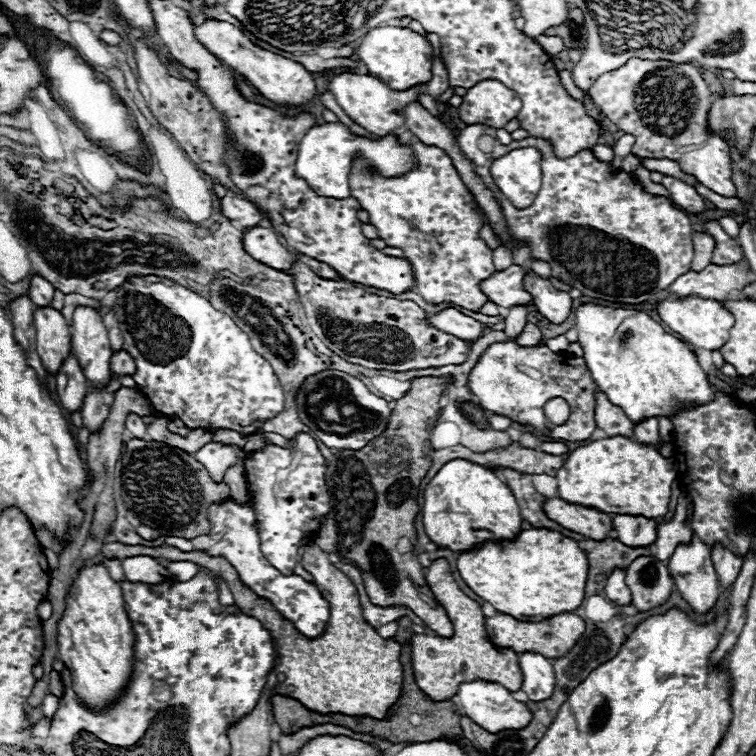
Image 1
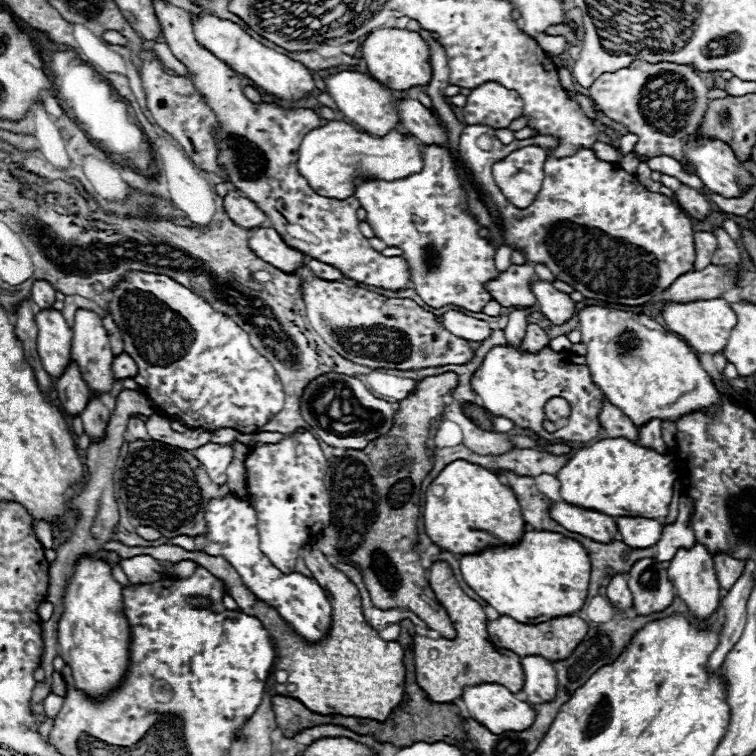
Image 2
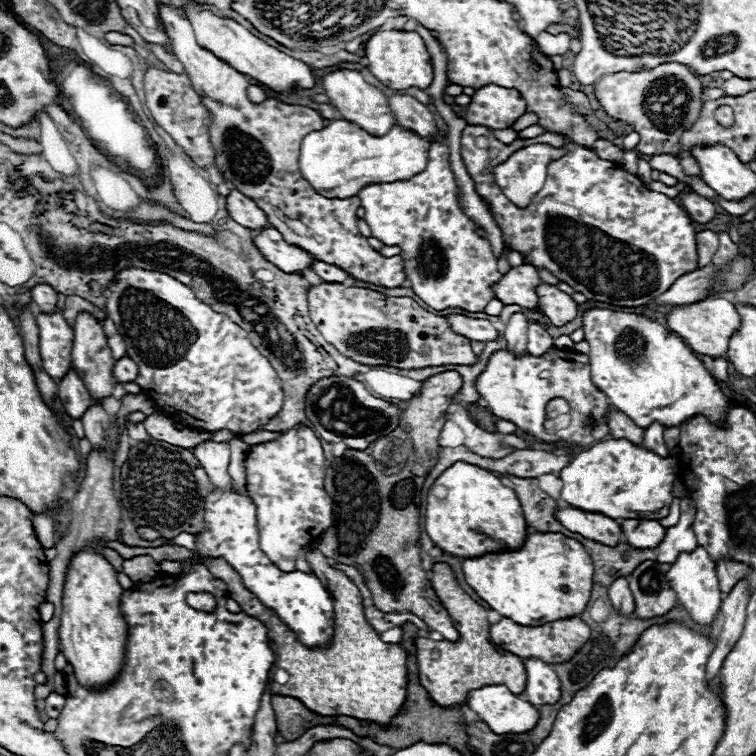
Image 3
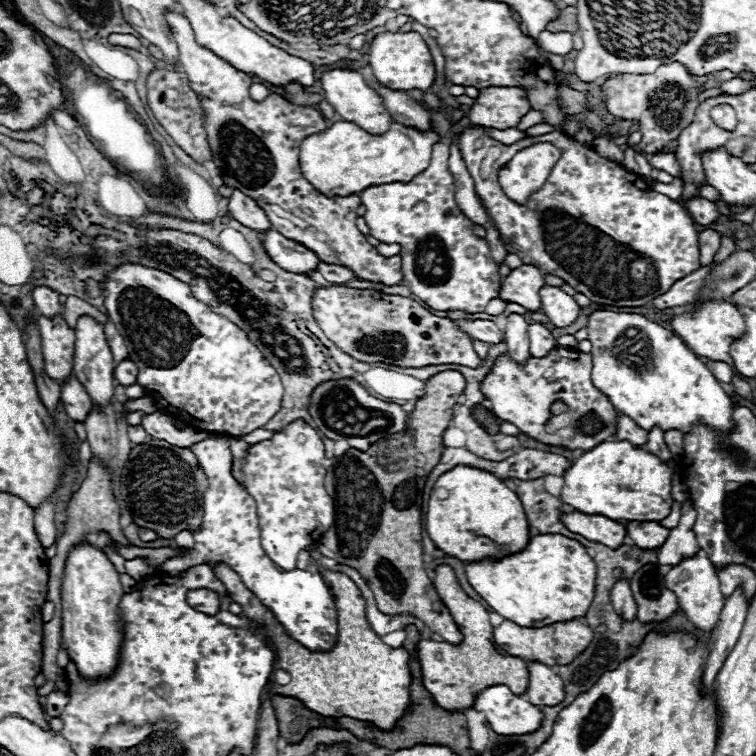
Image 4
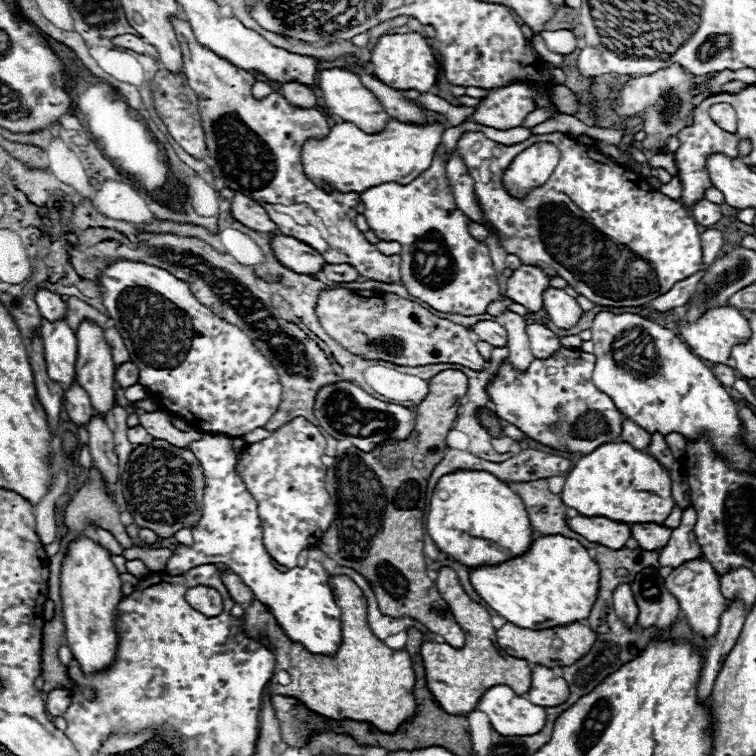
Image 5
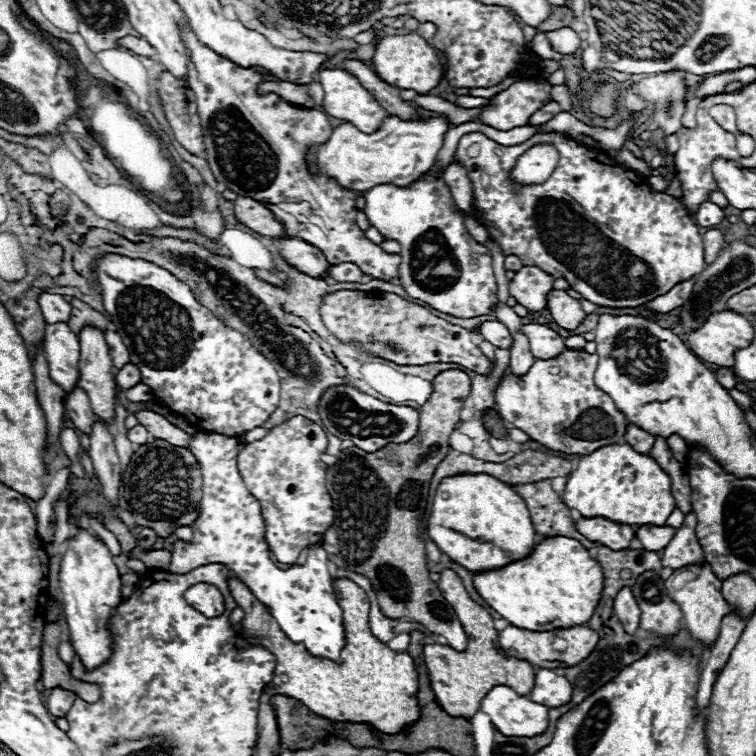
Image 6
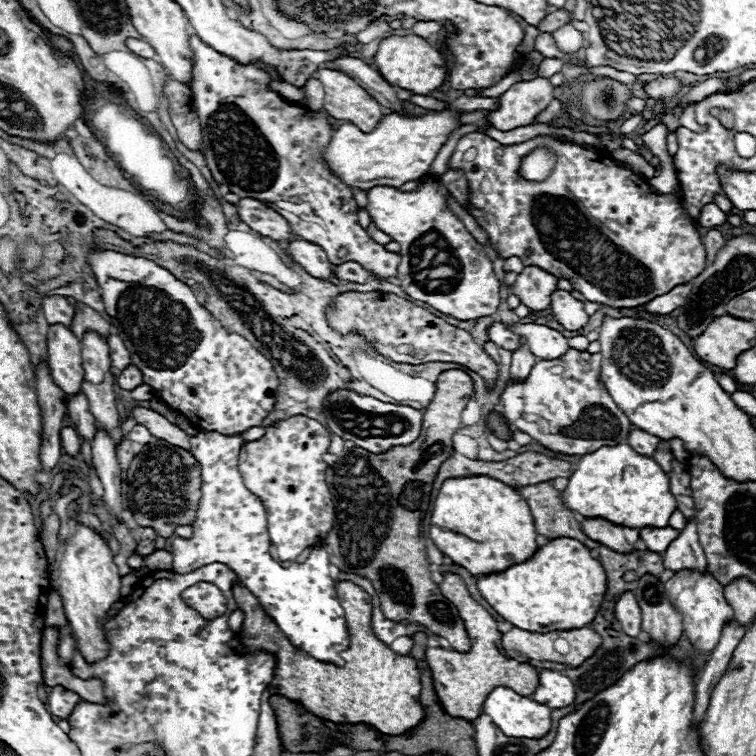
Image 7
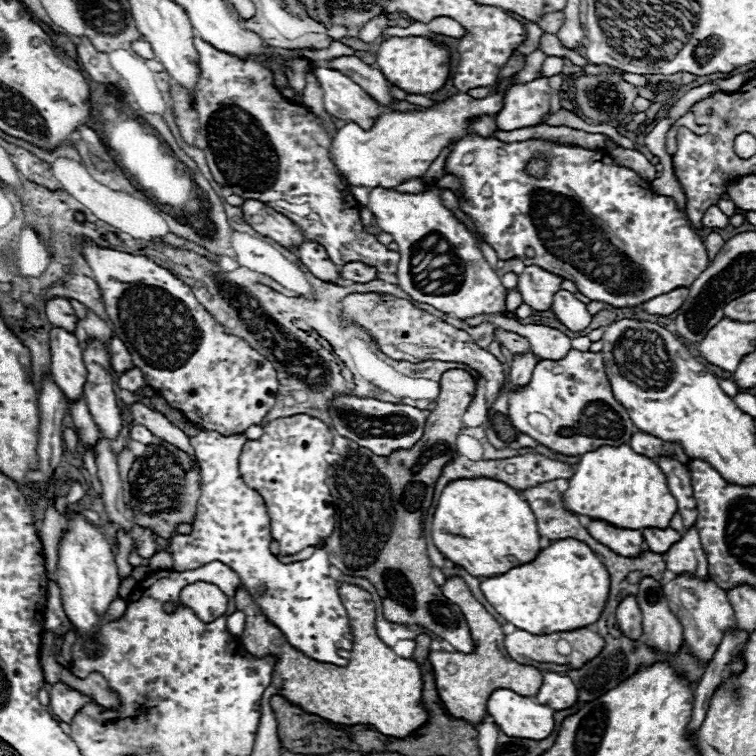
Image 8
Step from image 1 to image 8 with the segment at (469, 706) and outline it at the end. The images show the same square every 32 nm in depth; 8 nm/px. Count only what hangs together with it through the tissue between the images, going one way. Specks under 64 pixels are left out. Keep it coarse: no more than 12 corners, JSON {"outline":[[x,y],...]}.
{"outline":[[506,688],[486,712],[510,738],[542,740],[552,708]]}

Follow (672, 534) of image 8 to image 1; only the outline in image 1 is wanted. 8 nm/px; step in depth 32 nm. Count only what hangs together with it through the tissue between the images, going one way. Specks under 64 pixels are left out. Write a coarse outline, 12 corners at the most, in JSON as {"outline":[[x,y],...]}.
{"outline":[[614,514],[612,528],[626,546],[656,540],[656,520]]}

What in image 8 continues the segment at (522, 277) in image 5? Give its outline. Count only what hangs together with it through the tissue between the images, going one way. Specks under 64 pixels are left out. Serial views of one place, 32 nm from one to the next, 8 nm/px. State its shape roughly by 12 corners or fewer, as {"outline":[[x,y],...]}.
{"outline":[[526,266],[516,292],[532,310],[548,310],[562,278]]}

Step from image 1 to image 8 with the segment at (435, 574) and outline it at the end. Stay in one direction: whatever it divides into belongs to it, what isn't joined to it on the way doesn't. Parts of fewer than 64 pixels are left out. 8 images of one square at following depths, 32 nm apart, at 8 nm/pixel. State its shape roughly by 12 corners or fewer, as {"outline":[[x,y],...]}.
{"outline":[[460,576],[440,590],[460,606],[474,650],[430,650],[446,712],[476,726],[492,690],[534,696],[540,670],[502,652],[500,624]]}

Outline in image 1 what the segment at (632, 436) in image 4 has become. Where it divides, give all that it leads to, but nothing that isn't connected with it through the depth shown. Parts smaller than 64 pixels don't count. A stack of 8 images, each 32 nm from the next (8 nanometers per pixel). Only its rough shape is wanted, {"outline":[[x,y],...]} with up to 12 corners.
{"outline":[[604,392],[594,420],[608,436],[632,438],[632,420]]}

